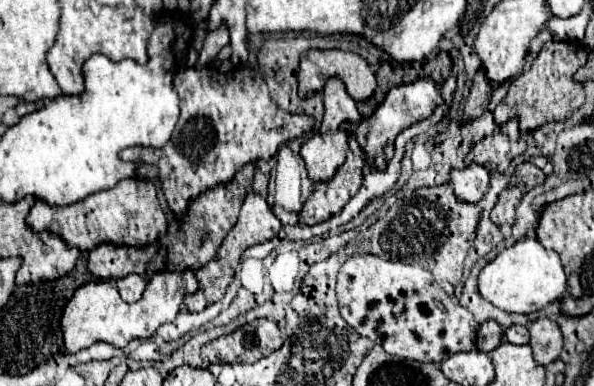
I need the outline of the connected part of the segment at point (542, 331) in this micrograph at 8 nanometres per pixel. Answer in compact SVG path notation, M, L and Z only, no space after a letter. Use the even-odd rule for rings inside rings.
M541 317L529 325L529 333L531 333L529 345L533 349L535 361L539 365L553 363L563 349L563 335L559 325L547 317Z

